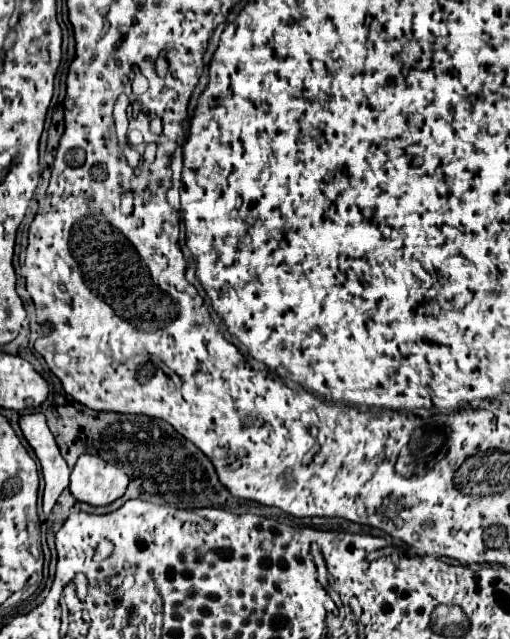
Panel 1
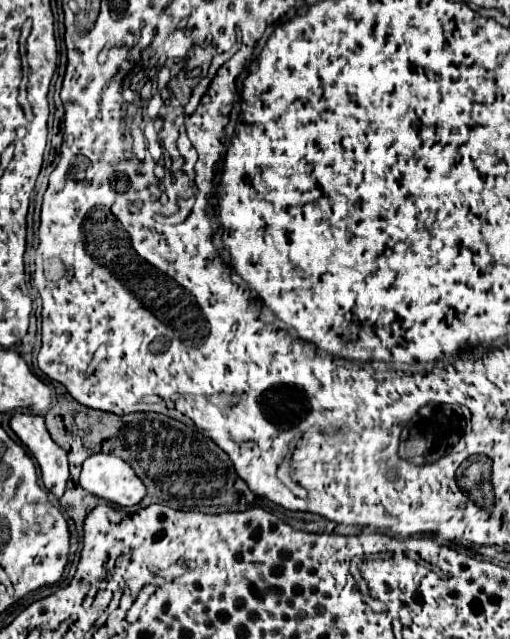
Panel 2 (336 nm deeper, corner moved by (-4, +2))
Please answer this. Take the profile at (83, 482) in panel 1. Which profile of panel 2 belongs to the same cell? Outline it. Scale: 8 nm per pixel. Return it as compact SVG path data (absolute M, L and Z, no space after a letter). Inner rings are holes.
M93 454L83 462L81 488L117 506L135 506L145 496L145 486L133 468L111 454Z

